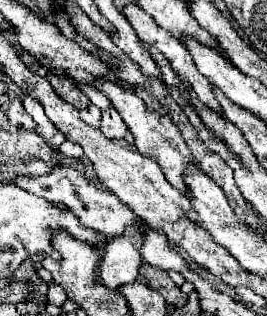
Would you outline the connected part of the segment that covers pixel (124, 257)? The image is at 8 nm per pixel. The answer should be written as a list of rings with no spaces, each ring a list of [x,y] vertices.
[[[130,226],[124,234],[126,236],[110,240],[104,252],[100,254],[98,282],[110,290],[118,290],[120,286],[134,282],[138,278],[138,268],[142,264],[138,244],[138,240],[142,240],[140,230]]]

